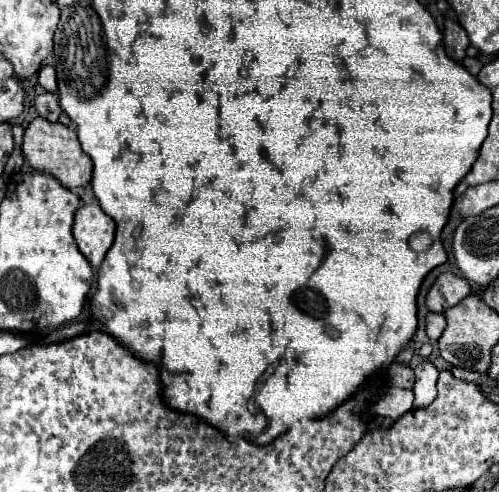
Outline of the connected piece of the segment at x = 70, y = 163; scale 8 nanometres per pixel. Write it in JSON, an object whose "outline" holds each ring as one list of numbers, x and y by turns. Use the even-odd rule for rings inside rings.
{"outline":[[36,117,24,131,22,137,22,151,28,163,36,171,44,171,52,177,56,177,64,187,84,187,92,177,92,161,90,157,80,149,76,131,64,127,62,123,50,123,42,117]]}

